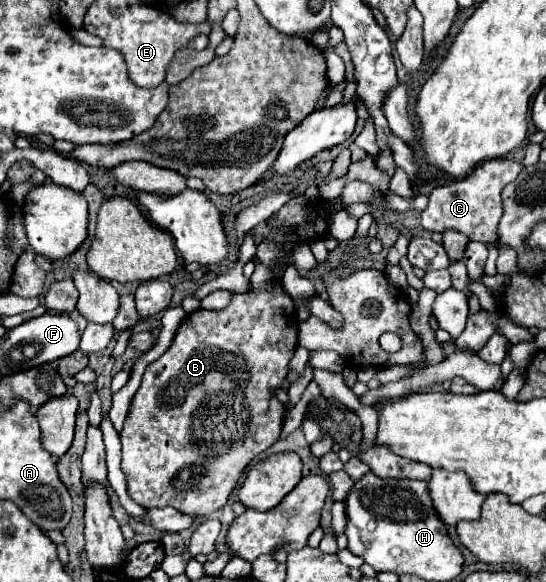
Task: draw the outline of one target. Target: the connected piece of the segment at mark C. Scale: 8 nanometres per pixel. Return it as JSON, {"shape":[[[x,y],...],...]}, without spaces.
{"shape":[[[491,159],[475,169],[465,179],[453,180],[436,187],[429,195],[429,205],[421,213],[421,225],[427,231],[445,231],[457,229],[463,235],[469,235],[473,241],[495,243],[497,241],[497,223],[503,215],[501,207],[501,189],[511,183],[521,171],[521,165],[511,159]]]}

